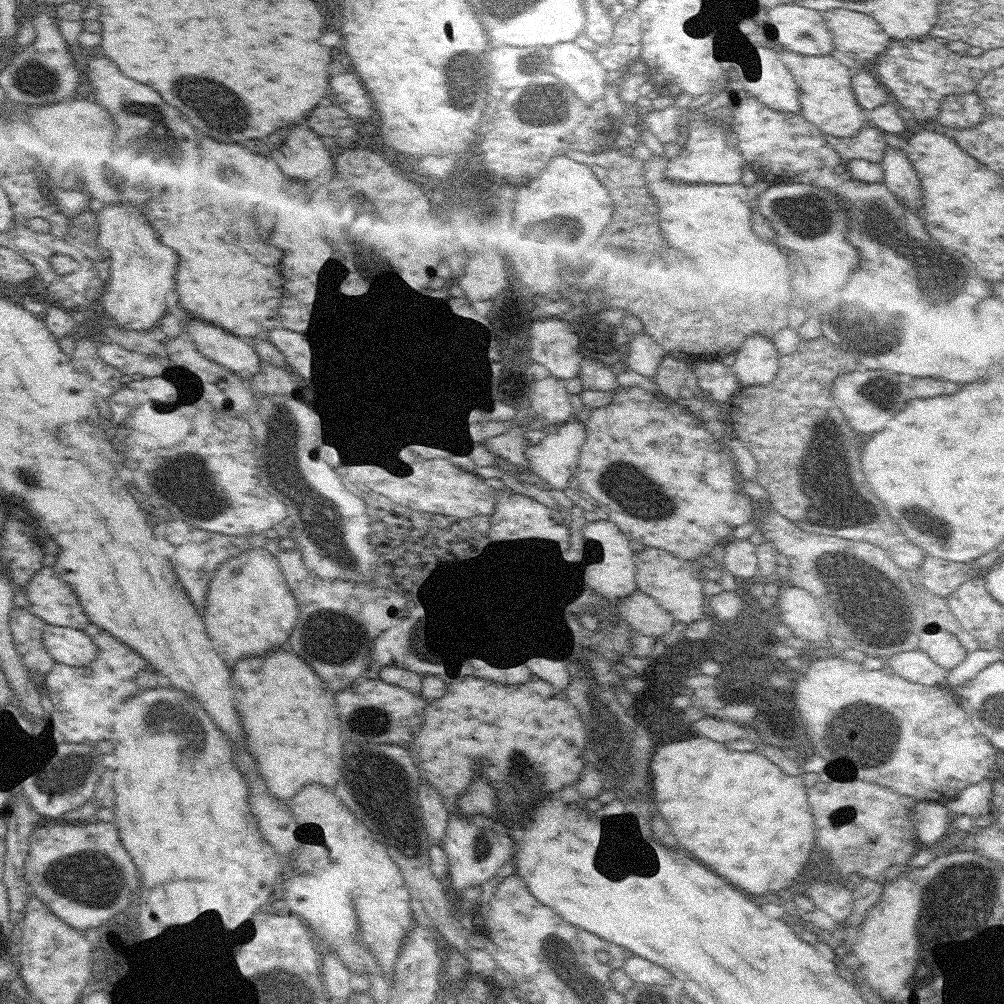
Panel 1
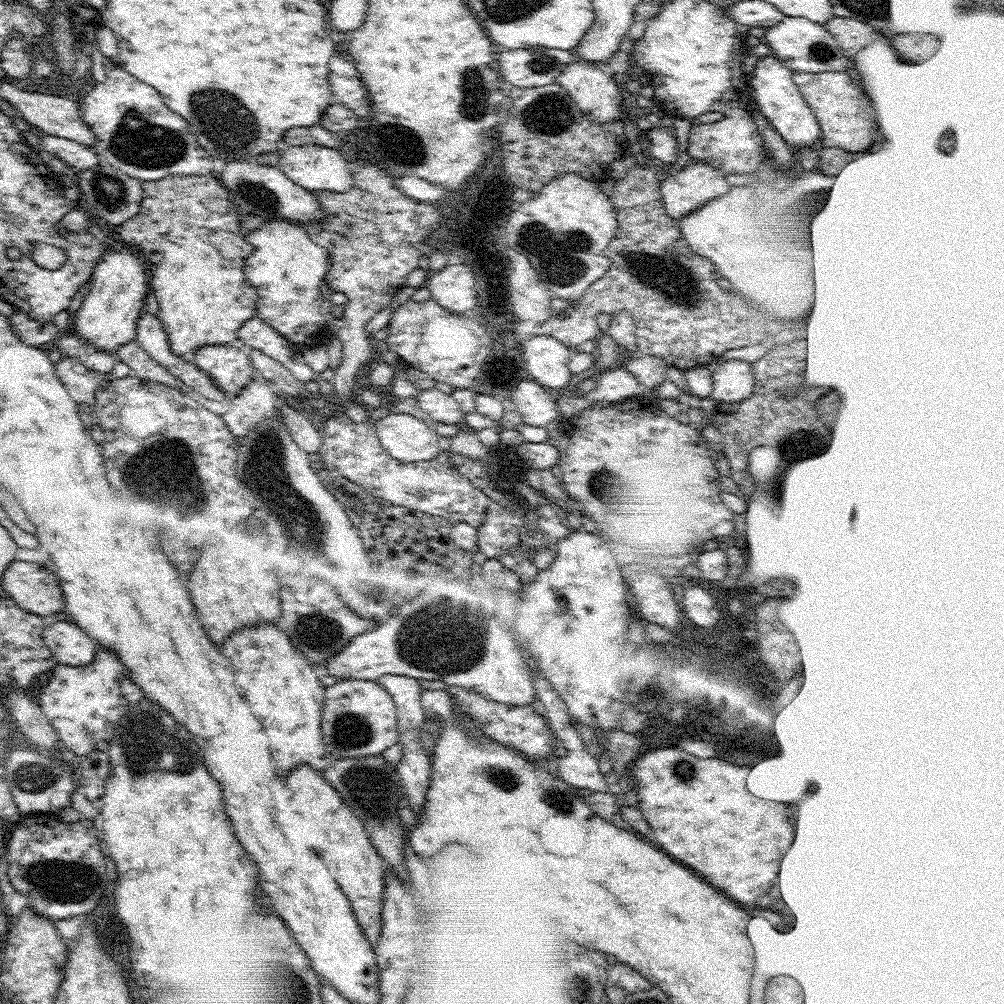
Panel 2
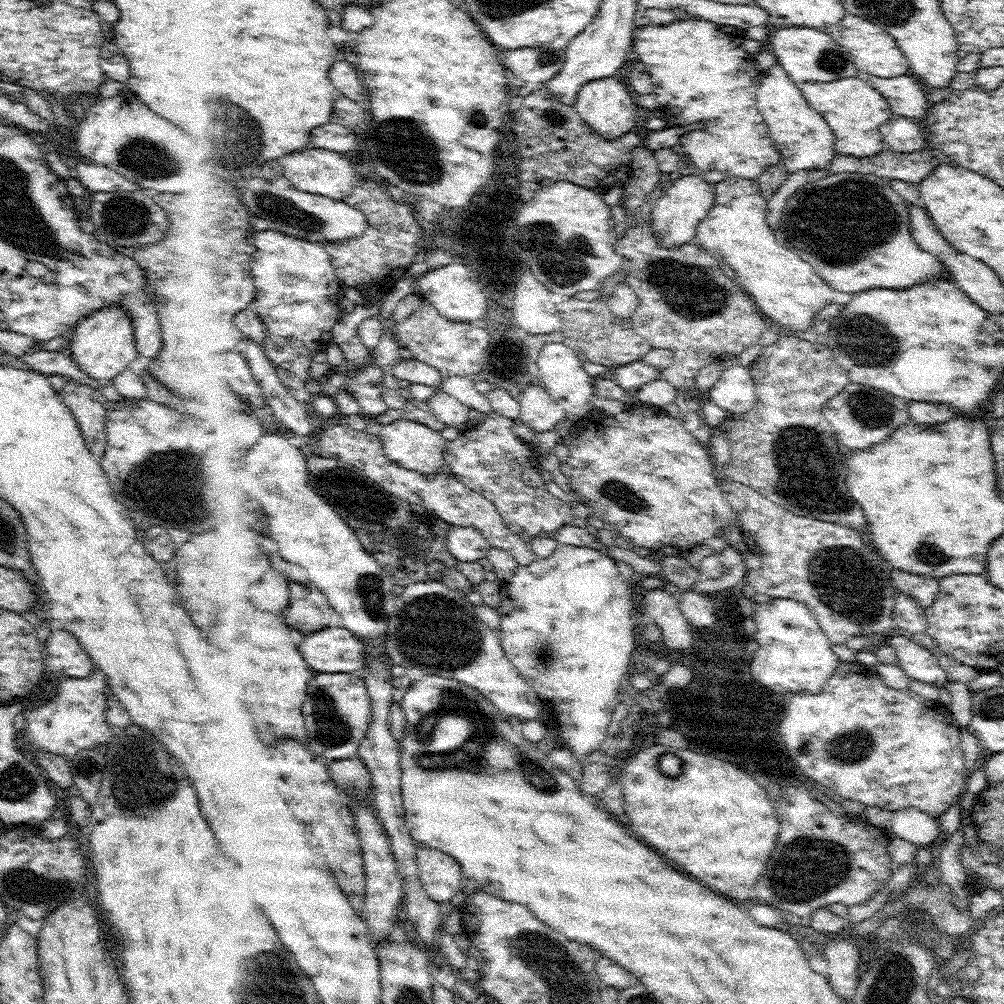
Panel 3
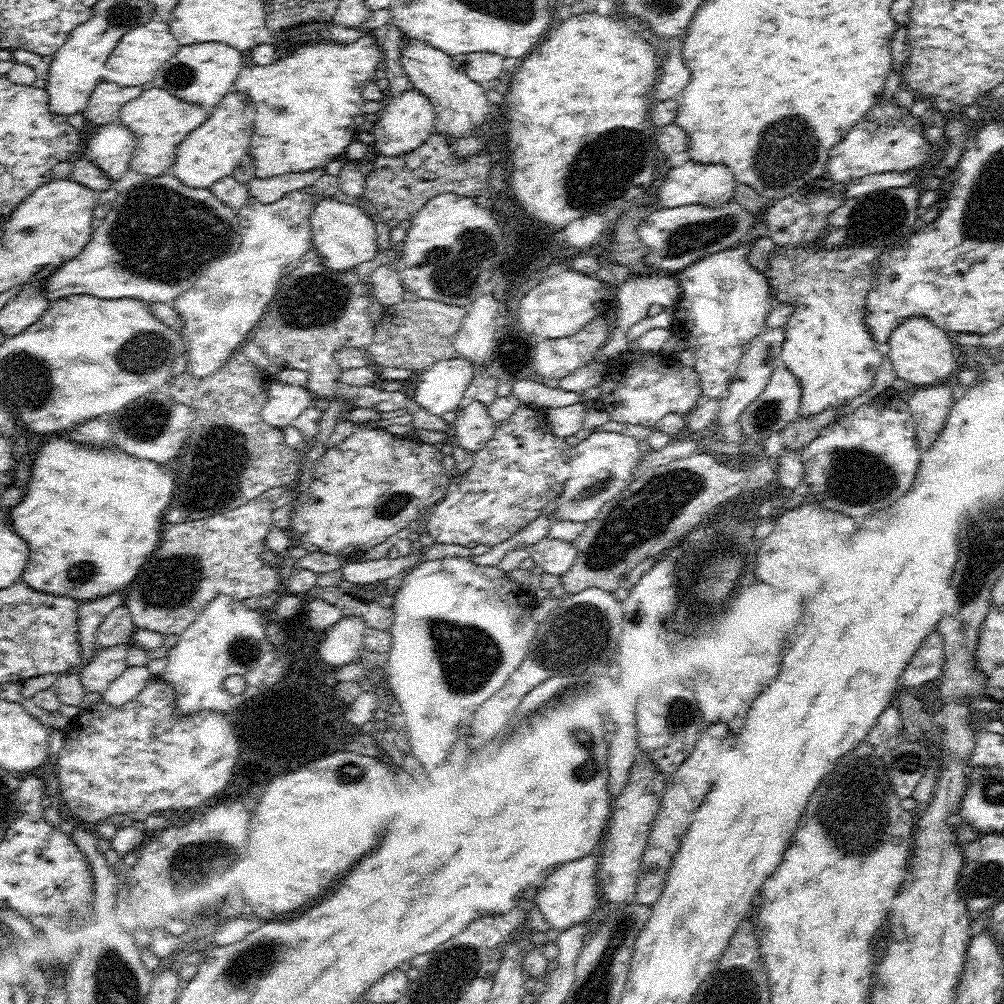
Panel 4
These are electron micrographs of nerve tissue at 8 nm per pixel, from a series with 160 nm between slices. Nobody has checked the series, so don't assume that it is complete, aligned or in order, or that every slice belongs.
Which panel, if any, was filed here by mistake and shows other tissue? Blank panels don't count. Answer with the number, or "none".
none

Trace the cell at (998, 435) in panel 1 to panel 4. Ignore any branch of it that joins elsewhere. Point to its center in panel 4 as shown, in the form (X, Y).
(91, 516)

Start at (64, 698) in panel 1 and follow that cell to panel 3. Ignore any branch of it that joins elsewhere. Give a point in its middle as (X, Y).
(76, 721)

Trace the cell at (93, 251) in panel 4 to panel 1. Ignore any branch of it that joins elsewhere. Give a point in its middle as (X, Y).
(807, 219)

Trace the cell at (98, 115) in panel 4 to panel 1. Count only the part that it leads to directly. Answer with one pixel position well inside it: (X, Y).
(870, 94)

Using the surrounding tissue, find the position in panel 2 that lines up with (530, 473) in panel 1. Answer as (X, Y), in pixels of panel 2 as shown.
(514, 469)

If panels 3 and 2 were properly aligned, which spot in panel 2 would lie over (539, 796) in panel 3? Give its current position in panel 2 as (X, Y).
(546, 805)

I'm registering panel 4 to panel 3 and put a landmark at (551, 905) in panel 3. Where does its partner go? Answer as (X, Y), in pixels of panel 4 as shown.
(443, 917)

